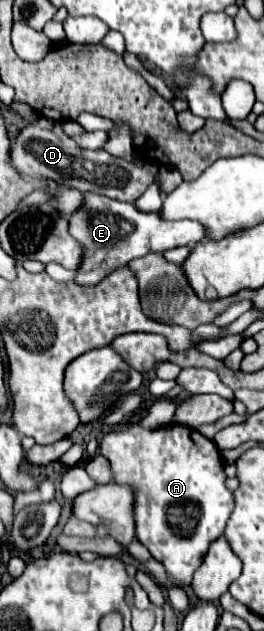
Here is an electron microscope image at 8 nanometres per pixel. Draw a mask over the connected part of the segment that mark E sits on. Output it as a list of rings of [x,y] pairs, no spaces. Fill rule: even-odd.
[[[84,193],[84,203],[70,217],[68,231],[84,247],[84,263],[80,263],[74,277],[78,285],[96,285],[108,273],[136,257],[164,253],[180,245],[194,245],[206,237],[206,229],[196,221],[164,221],[158,213],[142,213],[134,205],[92,193]]]

